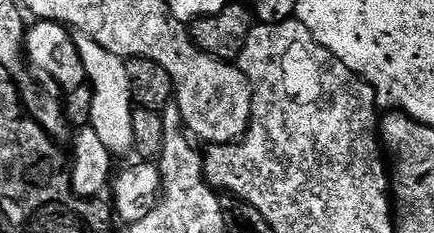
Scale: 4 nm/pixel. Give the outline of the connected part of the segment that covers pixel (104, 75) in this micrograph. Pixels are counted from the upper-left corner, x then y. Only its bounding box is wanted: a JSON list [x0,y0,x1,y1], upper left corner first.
[74,35,135,157]

